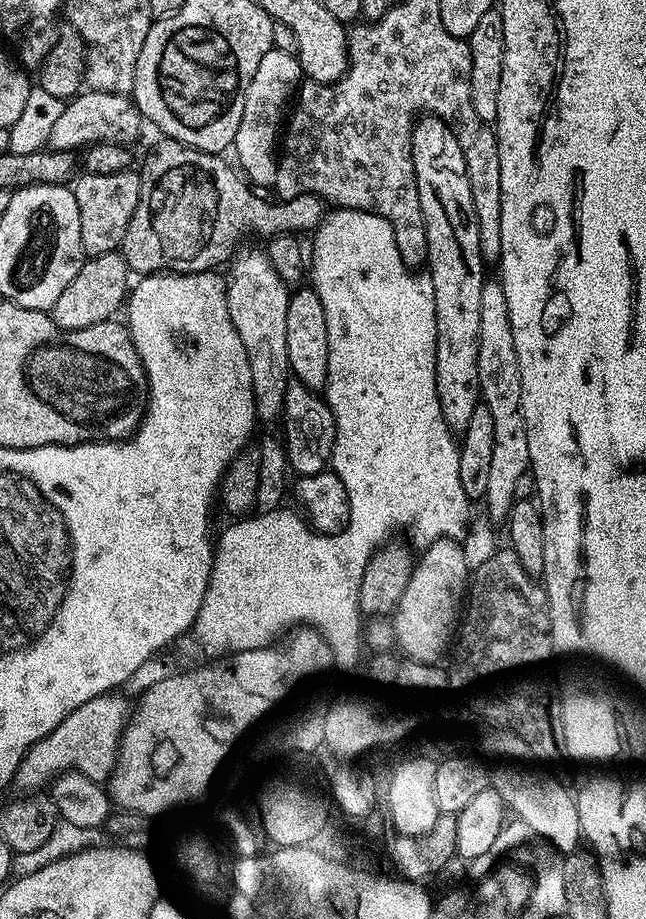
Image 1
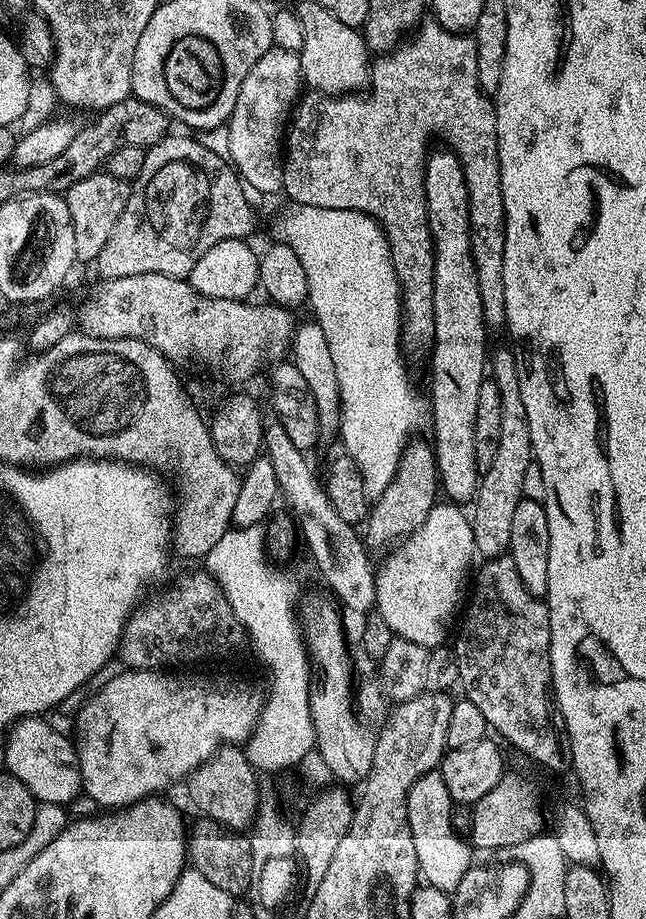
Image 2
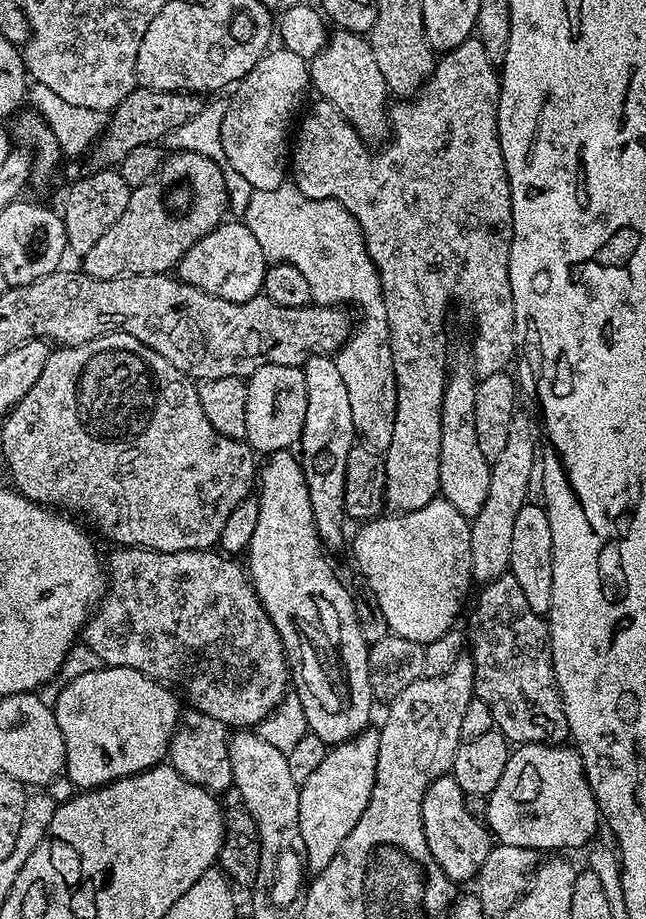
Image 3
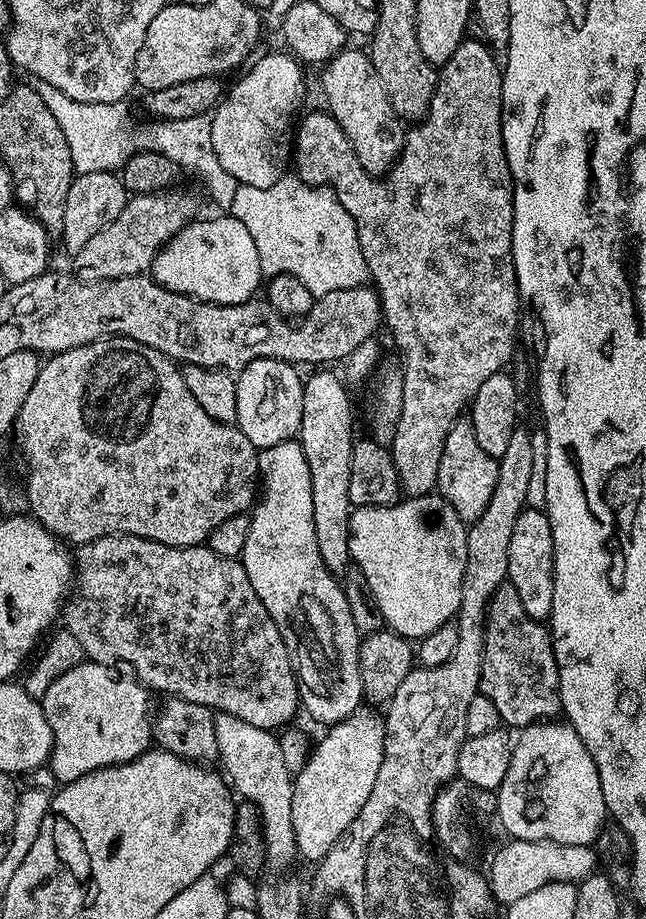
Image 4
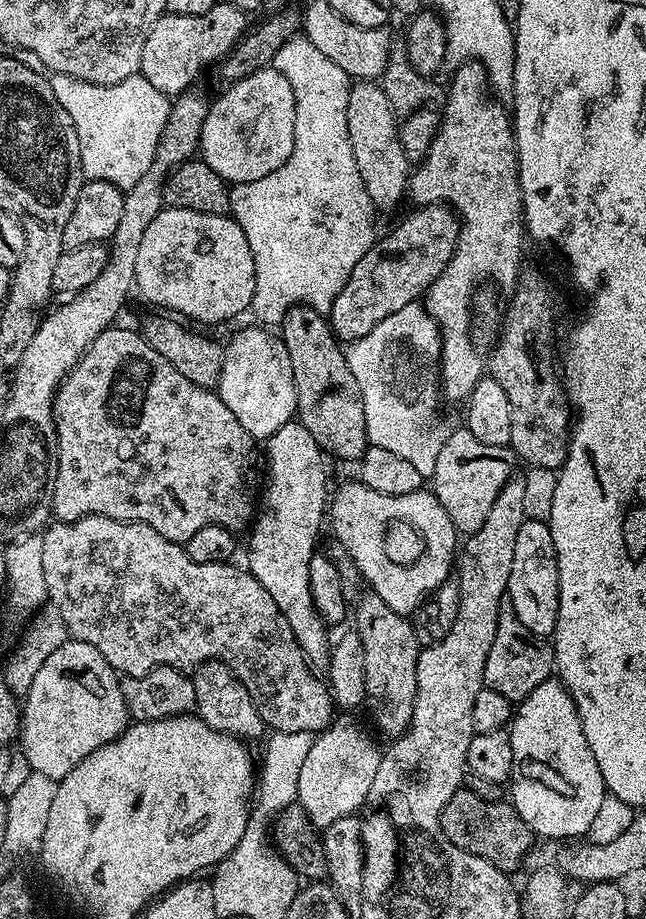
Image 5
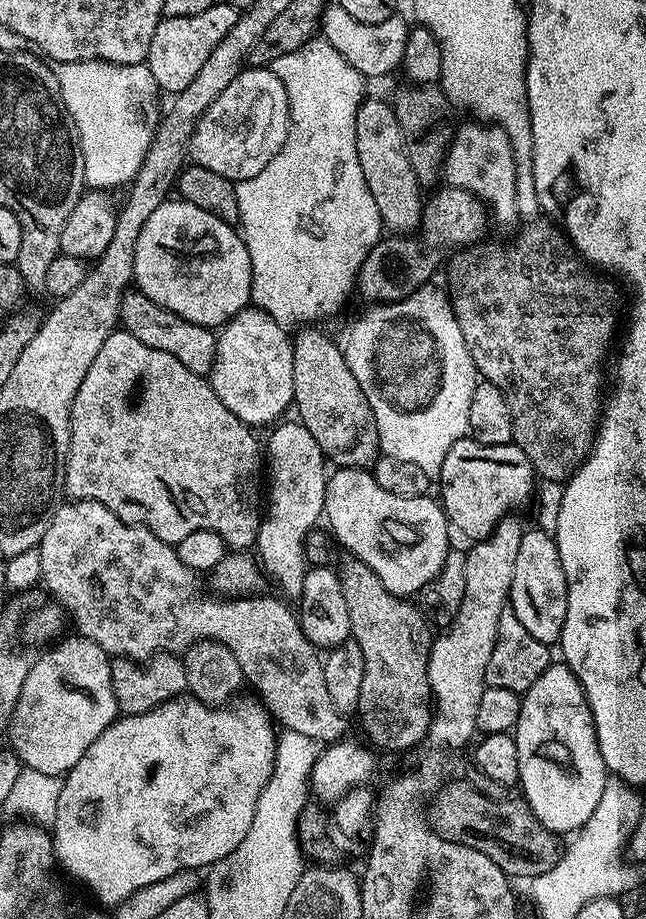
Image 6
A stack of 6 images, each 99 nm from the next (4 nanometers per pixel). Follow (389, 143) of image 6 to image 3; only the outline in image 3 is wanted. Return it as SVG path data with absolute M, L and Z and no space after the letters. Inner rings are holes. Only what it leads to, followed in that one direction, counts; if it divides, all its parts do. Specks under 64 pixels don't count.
M336 30L327 37L320 52L310 61L308 74L311 87L321 101L332 104L358 130L380 128L386 124L384 94L389 86L384 83L382 70L374 62L374 50L370 50L367 39L355 32Z

